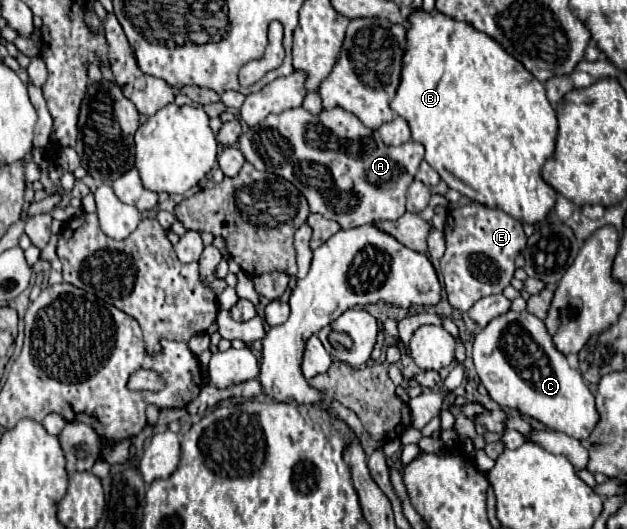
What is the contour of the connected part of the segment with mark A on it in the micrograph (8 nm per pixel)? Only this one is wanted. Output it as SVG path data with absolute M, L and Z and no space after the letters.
M303 107L287 109L281 115L269 115L263 123L249 127L239 137L239 149L255 169L269 171L291 181L305 195L311 213L337 221L343 229L383 219L399 219L406 212L407 187L415 179L419 163L423 161L421 143L407 141L399 147L385 145L377 131L365 127L353 113L343 111L341 107L321 111L319 115L311 115Z

